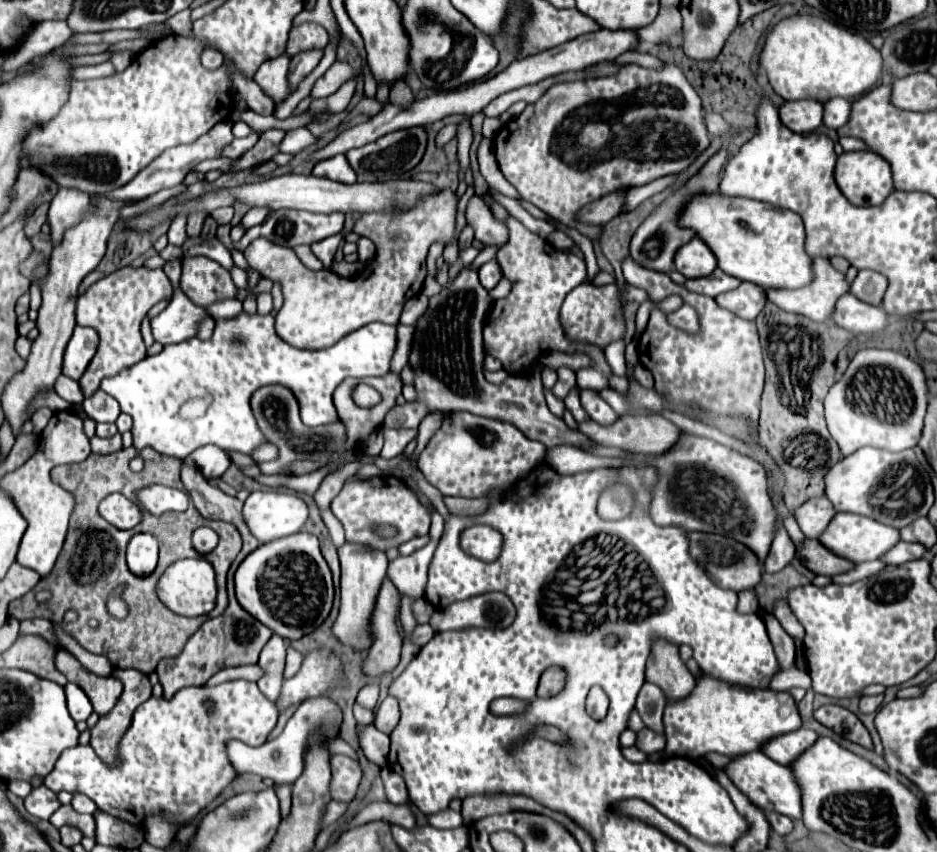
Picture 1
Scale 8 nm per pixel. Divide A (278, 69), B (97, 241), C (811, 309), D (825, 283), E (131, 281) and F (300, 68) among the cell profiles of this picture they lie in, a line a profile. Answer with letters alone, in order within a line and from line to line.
A
B
C D
E
F

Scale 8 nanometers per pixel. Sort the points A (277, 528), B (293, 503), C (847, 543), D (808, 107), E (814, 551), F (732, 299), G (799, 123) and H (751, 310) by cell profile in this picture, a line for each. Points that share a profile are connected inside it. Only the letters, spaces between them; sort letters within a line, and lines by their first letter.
A B
C
D G
E
F H

